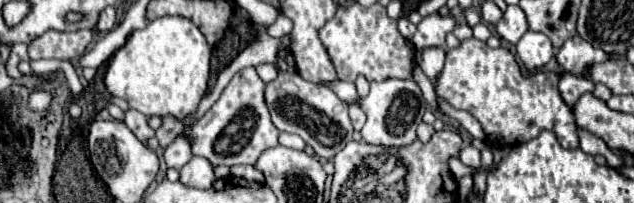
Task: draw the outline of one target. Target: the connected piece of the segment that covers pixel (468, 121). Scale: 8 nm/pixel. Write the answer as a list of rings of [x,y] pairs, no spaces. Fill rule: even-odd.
[[[439,99],[439,107],[441,107],[441,111],[443,111],[443,115],[447,115],[447,117],[451,117],[451,119],[455,119],[455,121],[459,121],[465,129],[467,129],[467,133],[471,135],[471,137],[475,137],[475,139],[485,139],[485,135],[483,135],[483,129],[481,129],[481,125],[479,125],[479,121],[471,115],[471,113],[467,113],[467,111],[455,111],[453,107],[449,107],[447,103],[443,103],[441,99]]]

